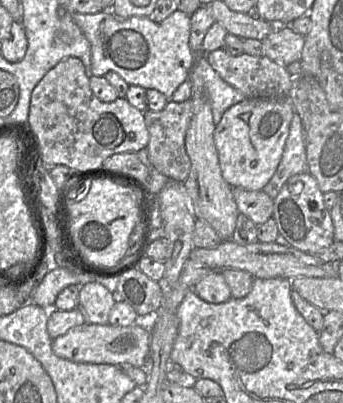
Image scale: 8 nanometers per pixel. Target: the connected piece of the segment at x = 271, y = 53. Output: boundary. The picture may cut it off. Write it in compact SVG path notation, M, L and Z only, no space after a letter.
M276 25L275 29L262 40L262 55L287 67L300 60L305 36L297 33L291 25Z

